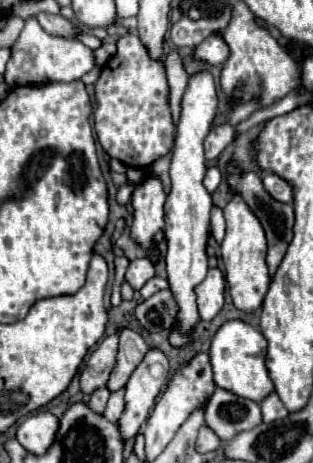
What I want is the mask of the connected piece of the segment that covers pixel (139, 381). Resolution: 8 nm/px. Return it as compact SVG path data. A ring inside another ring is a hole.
M151 348L125 386L125 410L121 420L117 422L123 442L137 436L139 428L149 418L149 412L155 406L155 400L163 390L167 378L169 378L167 356L159 348Z

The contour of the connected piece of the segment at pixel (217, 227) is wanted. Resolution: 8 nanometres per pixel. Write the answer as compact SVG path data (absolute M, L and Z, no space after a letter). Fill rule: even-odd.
M213 208L213 212L211 212L211 230L213 230L217 244L221 244L225 238L225 218L219 208Z

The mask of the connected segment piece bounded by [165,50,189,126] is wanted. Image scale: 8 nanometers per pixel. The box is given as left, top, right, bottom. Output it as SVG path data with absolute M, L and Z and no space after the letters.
M171 50L165 58L167 64L167 82L169 82L169 106L171 106L171 116L173 116L173 124L179 124L179 116L181 116L181 100L187 88L187 72L181 66L181 60L177 56L175 50Z

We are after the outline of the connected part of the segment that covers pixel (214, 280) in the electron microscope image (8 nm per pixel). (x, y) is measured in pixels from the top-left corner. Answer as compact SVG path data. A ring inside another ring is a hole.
M211 268L207 278L195 288L201 320L213 320L225 302L225 278L219 268Z

